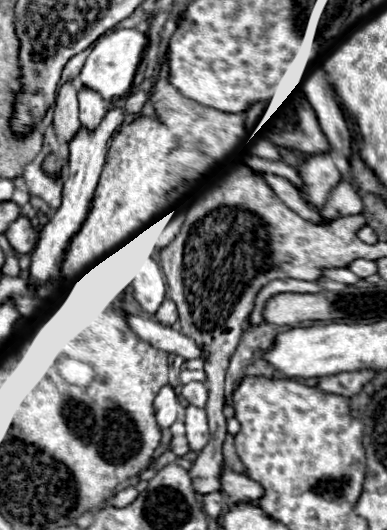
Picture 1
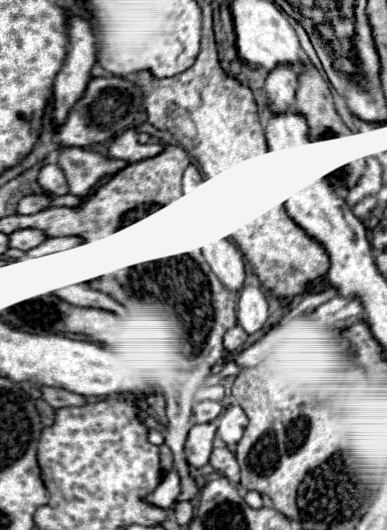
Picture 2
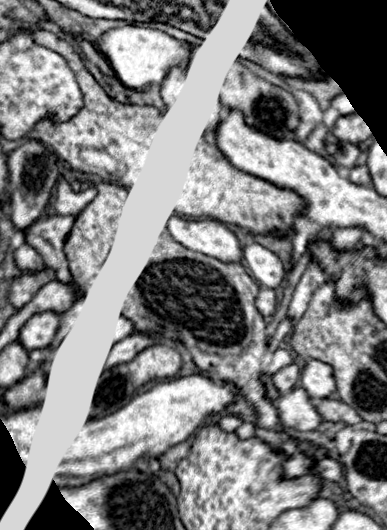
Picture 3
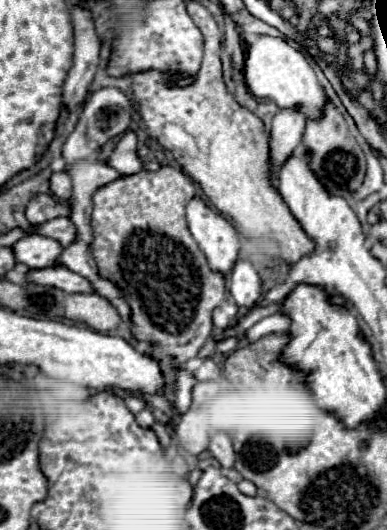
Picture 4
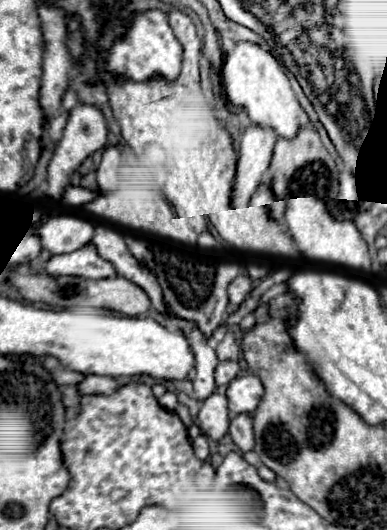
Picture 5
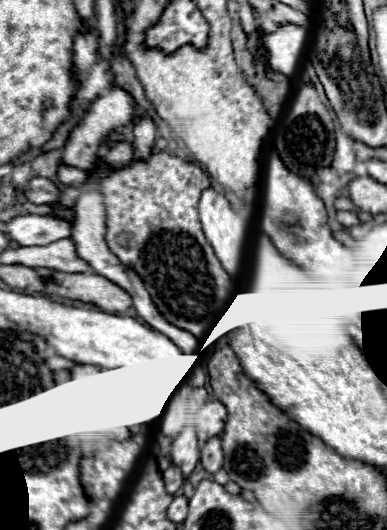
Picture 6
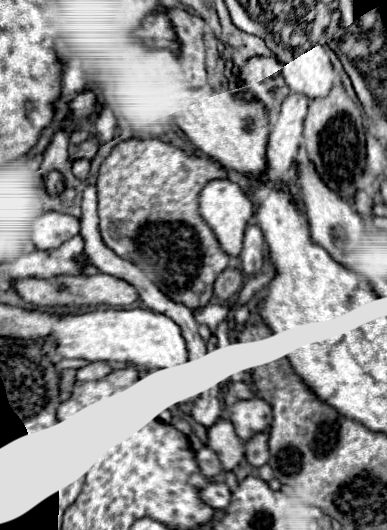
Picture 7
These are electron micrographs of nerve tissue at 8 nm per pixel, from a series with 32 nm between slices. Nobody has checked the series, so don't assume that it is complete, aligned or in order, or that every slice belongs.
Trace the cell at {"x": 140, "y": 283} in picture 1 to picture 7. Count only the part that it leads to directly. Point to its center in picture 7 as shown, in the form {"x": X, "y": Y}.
{"x": 254, "y": 246}

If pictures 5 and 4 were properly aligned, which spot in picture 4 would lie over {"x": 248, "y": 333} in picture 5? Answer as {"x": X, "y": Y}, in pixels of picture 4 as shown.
{"x": 233, "y": 354}

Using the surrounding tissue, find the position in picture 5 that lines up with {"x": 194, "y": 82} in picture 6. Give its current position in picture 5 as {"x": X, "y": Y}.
{"x": 164, "y": 109}

